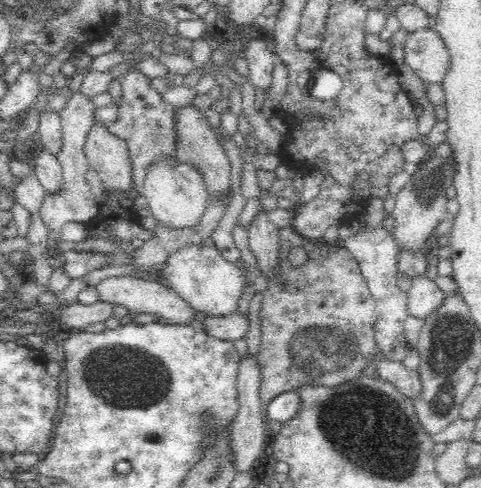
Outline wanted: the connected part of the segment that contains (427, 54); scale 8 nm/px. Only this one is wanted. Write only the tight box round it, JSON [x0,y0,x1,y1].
[405,26,451,86]

